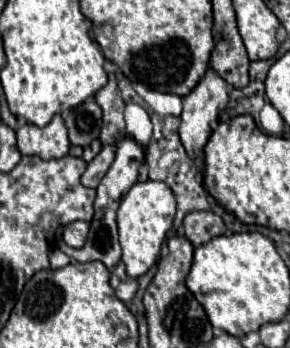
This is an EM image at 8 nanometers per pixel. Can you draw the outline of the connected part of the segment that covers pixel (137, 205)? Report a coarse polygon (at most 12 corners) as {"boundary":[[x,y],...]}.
{"boundary":[[163,181],[129,189],[117,211],[121,261],[137,279],[155,265],[175,219]]}

